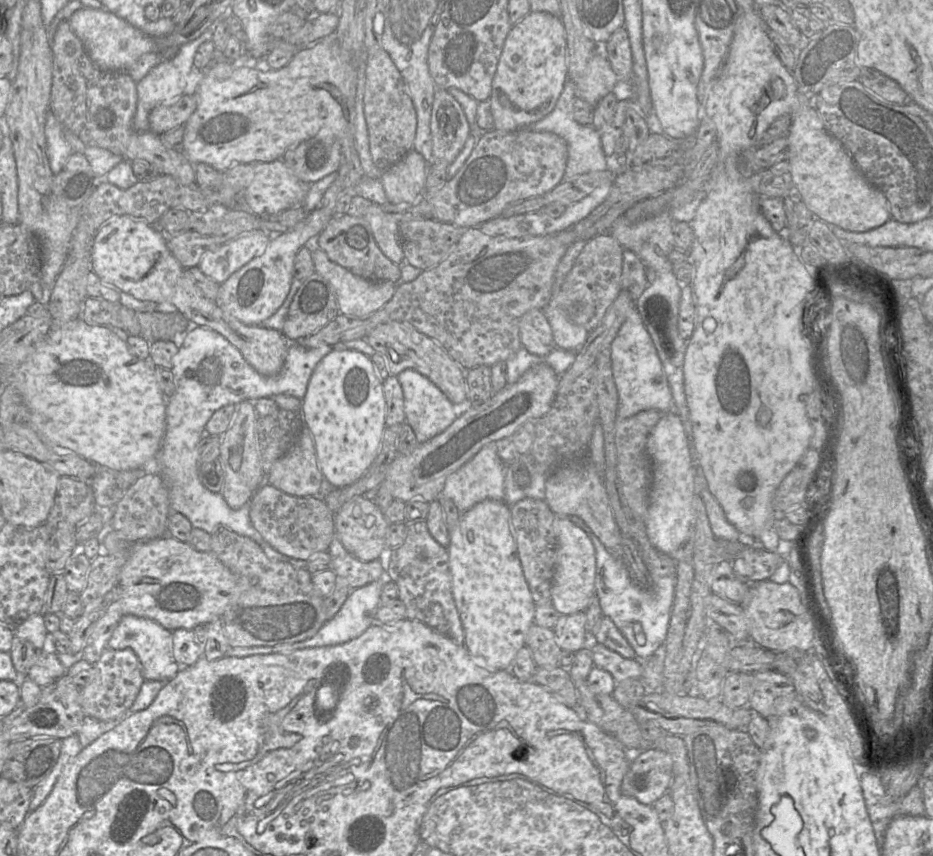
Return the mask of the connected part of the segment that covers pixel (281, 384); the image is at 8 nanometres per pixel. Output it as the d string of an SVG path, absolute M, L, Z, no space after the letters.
M191 325L188 332L178 340L177 347L178 351L173 357L171 368L175 392L167 399L165 434L157 456L169 489L171 512L181 513L188 518L193 527L209 534L219 527L226 527L254 540L268 558L287 562L298 569L306 569L307 560L282 554L263 539L251 523L250 501L239 509L231 509L221 493L214 493L202 484L199 478L196 445L205 432L206 423L221 407L237 405L244 400L256 401L277 394L288 394L302 400L315 367L332 350L356 350L368 357L373 356L376 351L364 338L316 348L306 348L294 341L289 344L280 372L273 376L264 376L244 359L232 343L210 328Z

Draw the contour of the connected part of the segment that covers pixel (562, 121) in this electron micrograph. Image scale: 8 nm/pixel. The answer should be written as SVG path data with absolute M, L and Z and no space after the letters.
M567 79L554 109L543 119L531 124L528 128L535 132L551 132L563 138L568 147L567 164L563 180L571 180L582 174L603 171L609 168L598 130L592 125L581 125L573 117L573 103L577 97L575 82Z

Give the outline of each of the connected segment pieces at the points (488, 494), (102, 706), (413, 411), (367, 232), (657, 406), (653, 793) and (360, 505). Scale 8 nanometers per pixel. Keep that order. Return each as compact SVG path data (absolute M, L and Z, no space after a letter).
M489 443L482 447L467 463L447 477L441 492L441 497L451 499L462 514L472 508L475 504L486 499L504 501L504 480L504 462L497 454L496 444Z
M107 647L93 664L91 680L80 689L80 704L85 716L100 721L118 718L133 705L144 681L141 663L132 649L114 650Z
M405 369L397 375L404 395L405 422L408 423L418 443L424 443L441 433L440 429L451 425L459 415L459 408L426 376L414 369Z
M344 213L334 215L317 236L319 247L328 258L354 275L370 281L400 282L401 265L392 262L377 245L370 224L361 216Z
M635 305L629 310L625 322L612 341L610 355L618 392L618 419L629 418L649 409L661 413L676 413L676 405L661 360Z
M657 748L630 754L630 766L621 782L620 791L642 804L653 805L668 793L673 779L672 770L671 757Z
M363 495L355 496L346 502L335 513L335 535L339 538L344 548L355 558L370 562L379 559L387 546L387 530L389 522L384 512L376 503Z

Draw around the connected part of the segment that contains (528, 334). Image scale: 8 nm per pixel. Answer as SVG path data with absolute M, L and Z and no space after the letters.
M543 309L527 311L520 319L519 330L522 346L534 355L546 356L556 347Z

